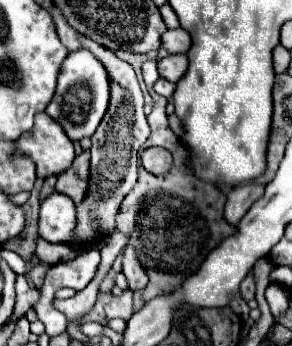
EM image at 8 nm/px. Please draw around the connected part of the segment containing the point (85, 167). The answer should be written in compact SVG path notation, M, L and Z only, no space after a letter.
M81 152L73 164L57 176L55 190L73 198L75 204L81 204L89 188L89 152Z

